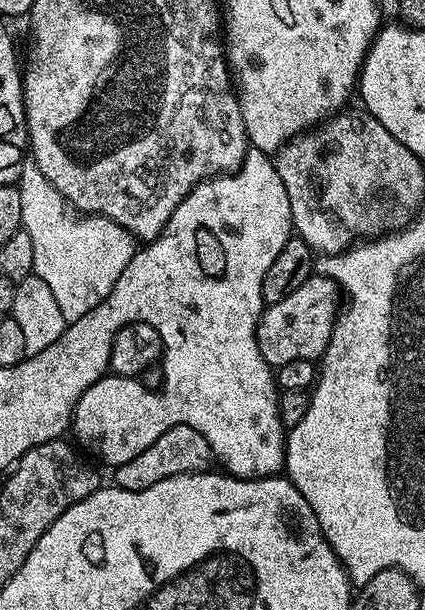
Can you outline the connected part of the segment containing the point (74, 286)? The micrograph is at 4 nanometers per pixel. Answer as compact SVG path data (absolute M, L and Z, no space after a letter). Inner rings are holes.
M25 161L18 185L22 196L20 225L30 236L32 247L34 247L32 273L41 277L47 287L54 292L54 297L58 300L59 311L64 315L66 322L78 320L82 316L86 316L86 312L90 312L90 308L98 308L98 304L102 304L102 300L106 300L106 296L110 296L114 284L118 284L118 276L122 276L126 264L130 264L130 260L136 254L137 239L133 238L130 232L126 232L126 228L114 224L114 220L99 216L85 216L74 212L58 192L58 188L54 188L54 184L50 184L50 180L46 180L46 176L42 176L42 168L38 168L36 162Z

